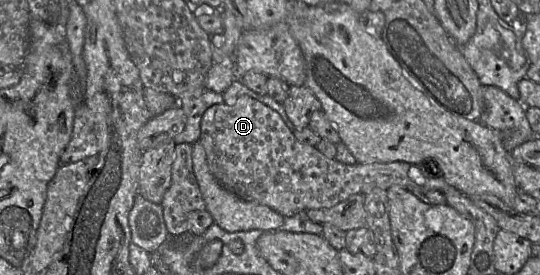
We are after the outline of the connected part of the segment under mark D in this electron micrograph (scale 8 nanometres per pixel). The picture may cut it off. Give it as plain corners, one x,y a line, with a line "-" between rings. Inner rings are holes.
247,95
240,96
232,105
222,103
209,107
202,116
199,141
204,147
210,172
223,188
241,199
268,206
283,217
309,209
331,208
351,195
366,195
375,188
387,191
394,184
405,186
413,181
441,192
447,185
451,186
443,177
425,177
416,165
405,161
347,165
327,158
316,147
298,142
276,111

